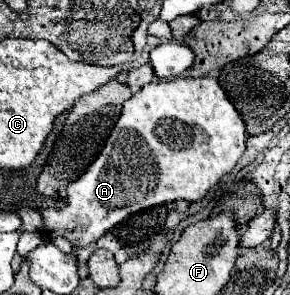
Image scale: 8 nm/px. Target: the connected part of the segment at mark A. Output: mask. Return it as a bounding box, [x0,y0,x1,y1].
[41,77,245,247]

